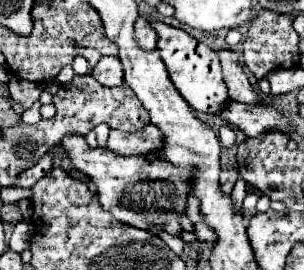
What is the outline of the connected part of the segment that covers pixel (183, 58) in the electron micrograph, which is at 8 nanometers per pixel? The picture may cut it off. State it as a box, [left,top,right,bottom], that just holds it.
[150,19,228,113]

